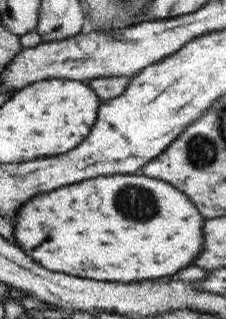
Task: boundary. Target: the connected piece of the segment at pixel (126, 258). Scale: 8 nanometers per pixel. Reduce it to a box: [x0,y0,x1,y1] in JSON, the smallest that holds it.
[16,172,204,281]

